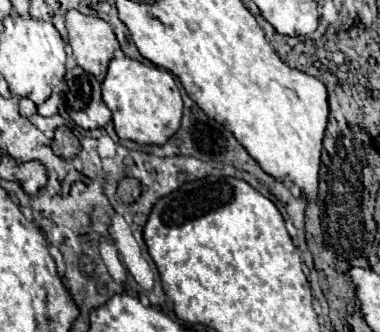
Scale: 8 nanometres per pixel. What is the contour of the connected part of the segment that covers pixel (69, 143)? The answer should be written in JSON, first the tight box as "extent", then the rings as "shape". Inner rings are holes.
{"extent":[52,125,80,159],"shape":[[[62,125],[56,129],[56,135],[52,139],[52,151],[62,159],[72,159],[80,153],[80,141],[66,125]]]}

